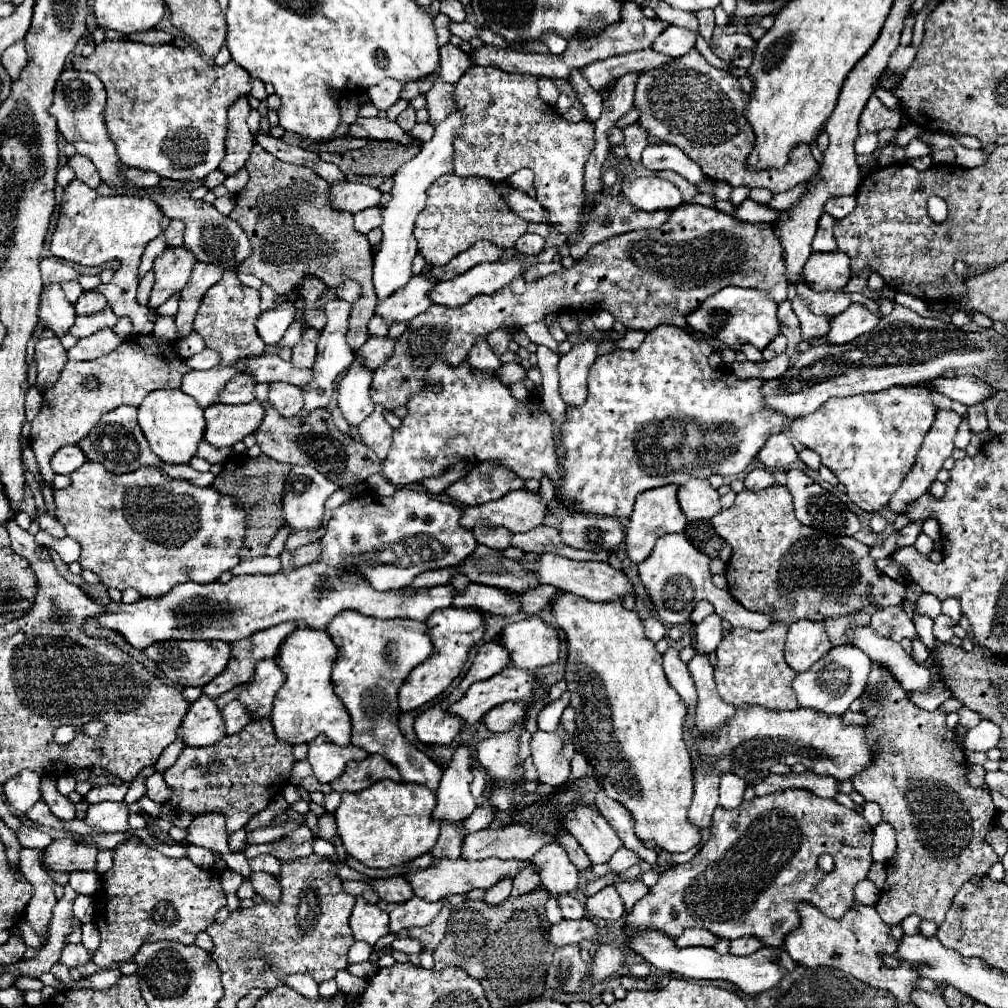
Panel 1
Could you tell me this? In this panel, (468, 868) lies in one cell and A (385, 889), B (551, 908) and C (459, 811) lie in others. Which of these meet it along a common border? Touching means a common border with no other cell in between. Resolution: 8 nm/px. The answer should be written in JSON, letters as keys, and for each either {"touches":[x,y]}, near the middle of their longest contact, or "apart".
{"A":{"touches":[409,884]},"B":"apart","C":"apart"}

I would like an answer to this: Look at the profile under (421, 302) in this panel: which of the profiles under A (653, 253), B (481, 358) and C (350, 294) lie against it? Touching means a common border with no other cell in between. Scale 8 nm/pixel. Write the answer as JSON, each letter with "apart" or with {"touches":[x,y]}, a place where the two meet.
{"A":{"touches":[421,312]},"B":"apart","C":"apart"}

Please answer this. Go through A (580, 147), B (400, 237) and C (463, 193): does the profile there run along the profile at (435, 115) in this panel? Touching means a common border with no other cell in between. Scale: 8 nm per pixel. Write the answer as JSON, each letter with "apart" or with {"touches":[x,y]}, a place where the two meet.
{"A":{"touches":[454,97]},"B":{"touches":[446,117]},"C":"apart"}

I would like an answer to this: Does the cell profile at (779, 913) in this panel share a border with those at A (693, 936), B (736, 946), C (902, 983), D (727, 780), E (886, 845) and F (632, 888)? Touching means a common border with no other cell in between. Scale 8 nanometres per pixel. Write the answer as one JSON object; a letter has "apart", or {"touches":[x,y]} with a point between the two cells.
{"A":{"touches":[698,927]},"B":{"touches":[749,937]},"C":{"touches":[816,908]},"D":{"touches":[730,808]},"E":{"touches":[871,846]},"F":{"touches":[638,900]}}

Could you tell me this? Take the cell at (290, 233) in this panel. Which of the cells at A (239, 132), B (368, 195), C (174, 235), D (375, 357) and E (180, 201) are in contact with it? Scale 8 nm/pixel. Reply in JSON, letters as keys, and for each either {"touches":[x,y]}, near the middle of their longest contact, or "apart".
{"A":{"touches":[248,155]},"B":{"touches":[333,206]},"C":"apart","D":{"touches":[363,344]},"E":{"touches":[248,238]}}

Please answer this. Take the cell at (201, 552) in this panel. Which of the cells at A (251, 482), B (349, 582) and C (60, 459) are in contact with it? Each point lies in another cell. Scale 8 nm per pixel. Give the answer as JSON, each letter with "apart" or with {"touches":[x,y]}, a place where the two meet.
{"A":{"touches":[241,507]},"B":{"touches":[177,584]},"C":{"touches":[78,467]}}

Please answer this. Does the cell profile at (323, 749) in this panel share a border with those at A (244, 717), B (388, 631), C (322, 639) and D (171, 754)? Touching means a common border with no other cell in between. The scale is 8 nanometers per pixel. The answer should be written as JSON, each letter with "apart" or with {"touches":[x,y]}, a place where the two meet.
{"A":"apart","B":{"touches":[361,747]},"C":{"touches":[328,740]},"D":"apart"}

